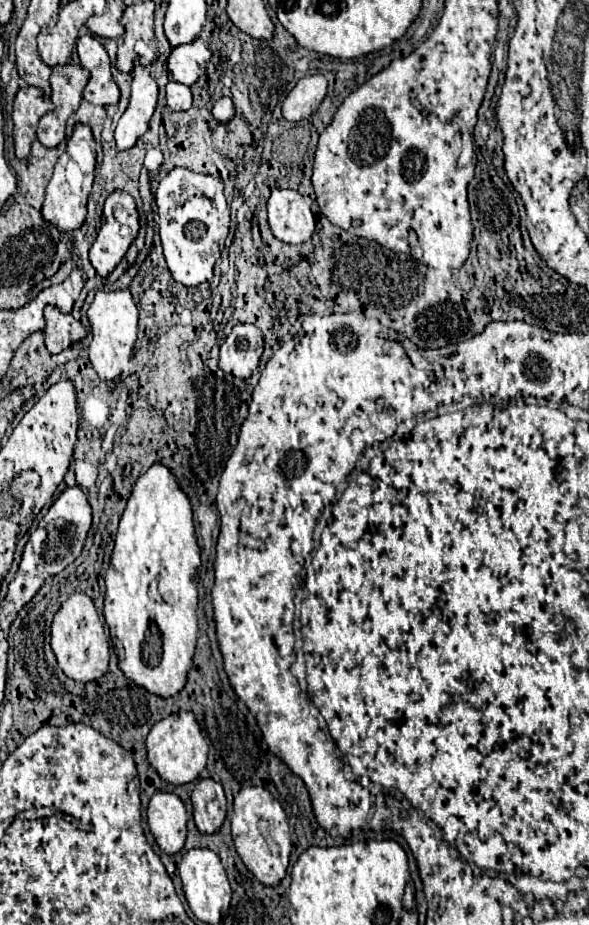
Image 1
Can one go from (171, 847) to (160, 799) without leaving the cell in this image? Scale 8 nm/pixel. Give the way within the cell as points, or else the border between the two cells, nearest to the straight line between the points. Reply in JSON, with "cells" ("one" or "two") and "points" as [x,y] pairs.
{"cells":"one","points":[[167,823]]}

